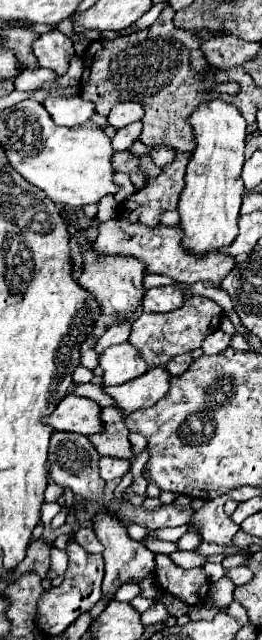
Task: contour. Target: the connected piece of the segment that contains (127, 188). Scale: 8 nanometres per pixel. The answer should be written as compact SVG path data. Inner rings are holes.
M115 172L113 179L120 187L118 193L114 197L114 199L116 199L116 203L124 203L124 199L128 199L128 197L136 192L136 189L127 173Z

